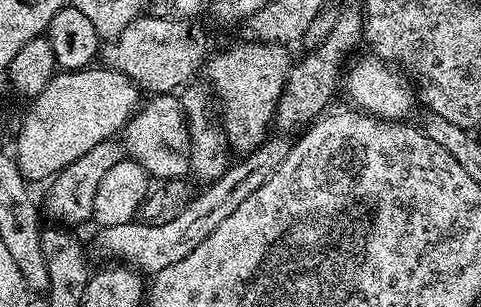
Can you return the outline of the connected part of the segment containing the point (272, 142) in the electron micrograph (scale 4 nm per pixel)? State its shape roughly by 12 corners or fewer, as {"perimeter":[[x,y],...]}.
{"perimeter":[[269,137],[169,223],[103,227],[97,248],[155,274],[198,248],[282,168]]}

